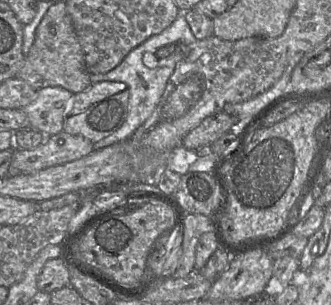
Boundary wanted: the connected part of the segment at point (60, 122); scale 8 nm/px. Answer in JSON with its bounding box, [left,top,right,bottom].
[23,86,74,136]

